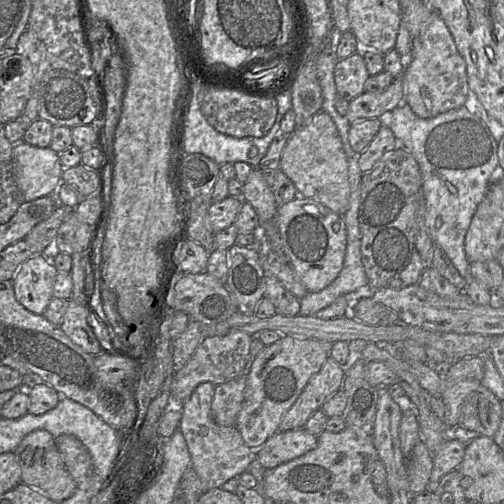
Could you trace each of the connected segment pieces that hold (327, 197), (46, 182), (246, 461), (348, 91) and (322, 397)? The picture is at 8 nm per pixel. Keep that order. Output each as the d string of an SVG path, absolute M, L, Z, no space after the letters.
M317 112L305 127L288 136L279 169L292 181L299 196L311 198L340 216L346 212L350 194L348 161L337 128L326 112Z
M24 141L14 143L12 170L23 202L55 195L63 169L59 154L50 147L39 148Z
M203 382L195 388L189 398L183 402L178 427L188 447L191 457L190 467L197 474L203 486L203 492L219 488L231 478L239 477L257 458L256 451L245 444L236 427L220 426L212 419L211 403L214 386L209 382Z
M361 51L338 60L334 68L338 96L350 102L364 92L364 83L369 77Z
M329 356L284 414L278 430L285 432L305 428L308 419L321 409L331 395L341 389L344 375L343 367Z

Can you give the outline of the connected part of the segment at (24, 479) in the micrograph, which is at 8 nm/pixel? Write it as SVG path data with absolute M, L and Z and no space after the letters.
M38 429L28 433L18 444L14 453L21 468L21 482L23 484L41 491L56 503L73 495L76 484L66 470L55 438L48 431Z

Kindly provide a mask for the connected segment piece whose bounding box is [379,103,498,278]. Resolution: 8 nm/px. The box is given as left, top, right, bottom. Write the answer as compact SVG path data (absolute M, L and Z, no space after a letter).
M401 103L393 111L385 112L379 119L382 126L386 125L392 130L398 143L411 153L419 164L425 198L425 225L432 242L445 252L463 278L471 277L464 248L465 235L498 167L498 142L489 131L487 123L480 116L469 113L464 105L432 119L421 119L407 104Z

